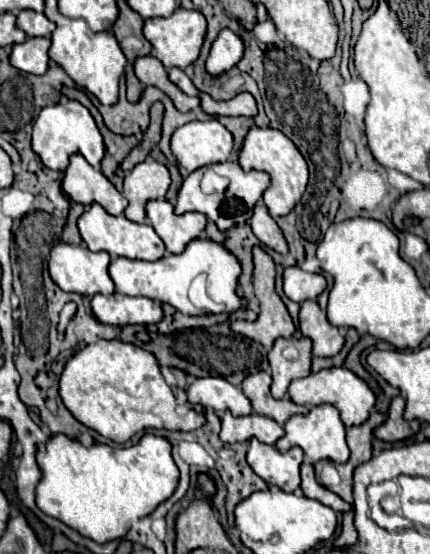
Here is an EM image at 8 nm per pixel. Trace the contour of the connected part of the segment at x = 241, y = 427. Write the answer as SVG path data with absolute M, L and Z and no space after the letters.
M224 413L222 417L222 431L220 431L220 439L224 443L238 443L238 441L250 441L250 439L258 439L262 443L274 445L280 437L284 435L284 429L258 413L246 415L246 417L234 417L232 413Z

